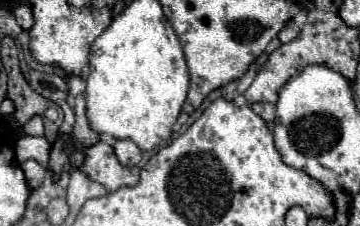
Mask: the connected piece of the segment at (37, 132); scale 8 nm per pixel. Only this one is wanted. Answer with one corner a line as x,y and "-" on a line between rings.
33,116
25,126
23,131
27,135
31,136
43,136
44,135
44,123
41,120
41,116

